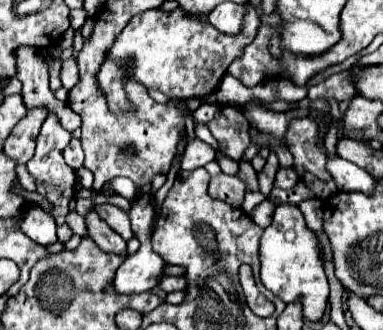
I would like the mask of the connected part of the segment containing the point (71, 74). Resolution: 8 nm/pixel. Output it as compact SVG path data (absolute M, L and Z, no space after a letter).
M70 57L62 62L60 76L63 87L70 91L79 80L76 59Z

